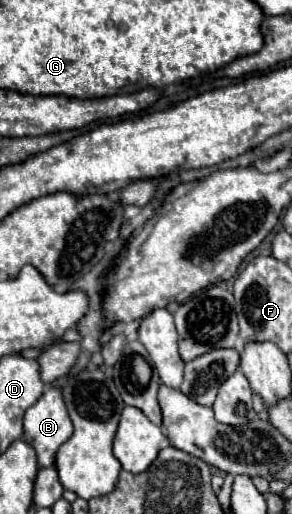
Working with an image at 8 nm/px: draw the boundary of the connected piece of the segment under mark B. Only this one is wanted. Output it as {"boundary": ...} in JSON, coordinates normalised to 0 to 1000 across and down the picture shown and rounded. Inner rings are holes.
{"boundary":[[[161,757],[134,780],[92,796],[79,850],[127,877],[134,909],[175,909],[188,877],[243,850],[250,823],[229,807],[202,757]]]}

